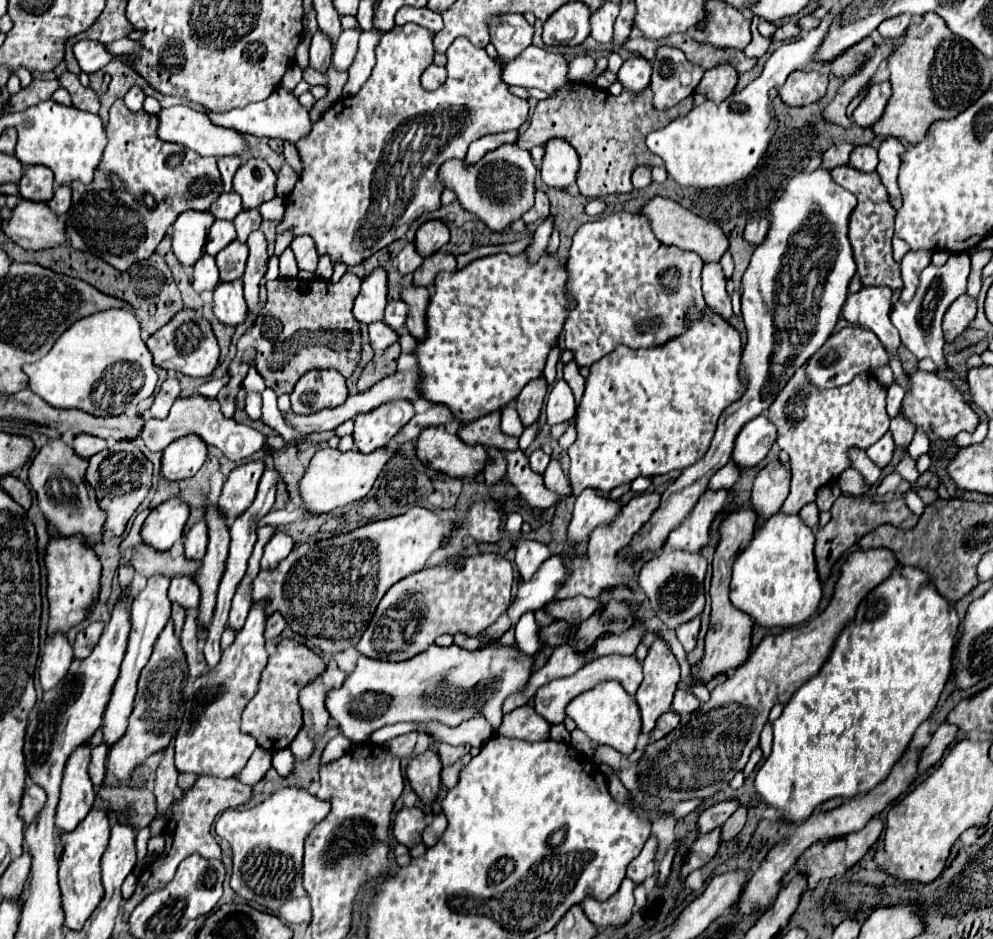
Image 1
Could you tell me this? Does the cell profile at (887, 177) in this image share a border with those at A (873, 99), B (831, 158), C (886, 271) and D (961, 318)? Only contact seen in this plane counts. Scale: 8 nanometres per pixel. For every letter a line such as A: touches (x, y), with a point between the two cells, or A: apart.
A: apart
B: apart
C: touches (886, 191)
D: apart

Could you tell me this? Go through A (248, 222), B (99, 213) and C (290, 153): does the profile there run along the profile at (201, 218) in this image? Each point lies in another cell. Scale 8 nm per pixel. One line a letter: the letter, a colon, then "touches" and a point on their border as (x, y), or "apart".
A: apart
B: touches (185, 211)
C: apart

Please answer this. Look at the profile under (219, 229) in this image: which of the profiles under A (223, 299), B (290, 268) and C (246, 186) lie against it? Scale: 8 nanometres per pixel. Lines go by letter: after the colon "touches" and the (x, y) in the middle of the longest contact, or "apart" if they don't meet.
A: apart
B: apart
C: apart

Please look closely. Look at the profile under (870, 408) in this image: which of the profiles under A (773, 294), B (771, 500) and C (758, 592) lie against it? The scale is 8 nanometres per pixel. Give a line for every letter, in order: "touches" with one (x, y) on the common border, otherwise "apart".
A: touches (782, 388)
B: touches (789, 486)
C: touches (789, 513)

